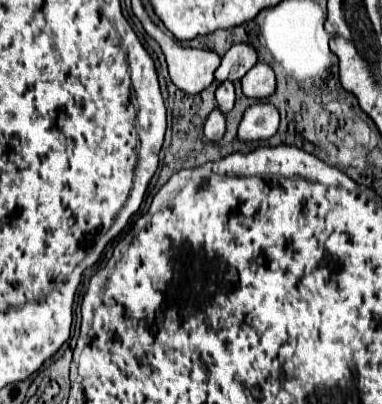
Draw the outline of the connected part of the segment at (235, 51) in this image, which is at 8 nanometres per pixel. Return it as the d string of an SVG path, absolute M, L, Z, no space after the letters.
M233 44L229 52L221 58L221 66L215 72L217 82L225 80L241 80L255 64L259 62L259 56L251 44Z

